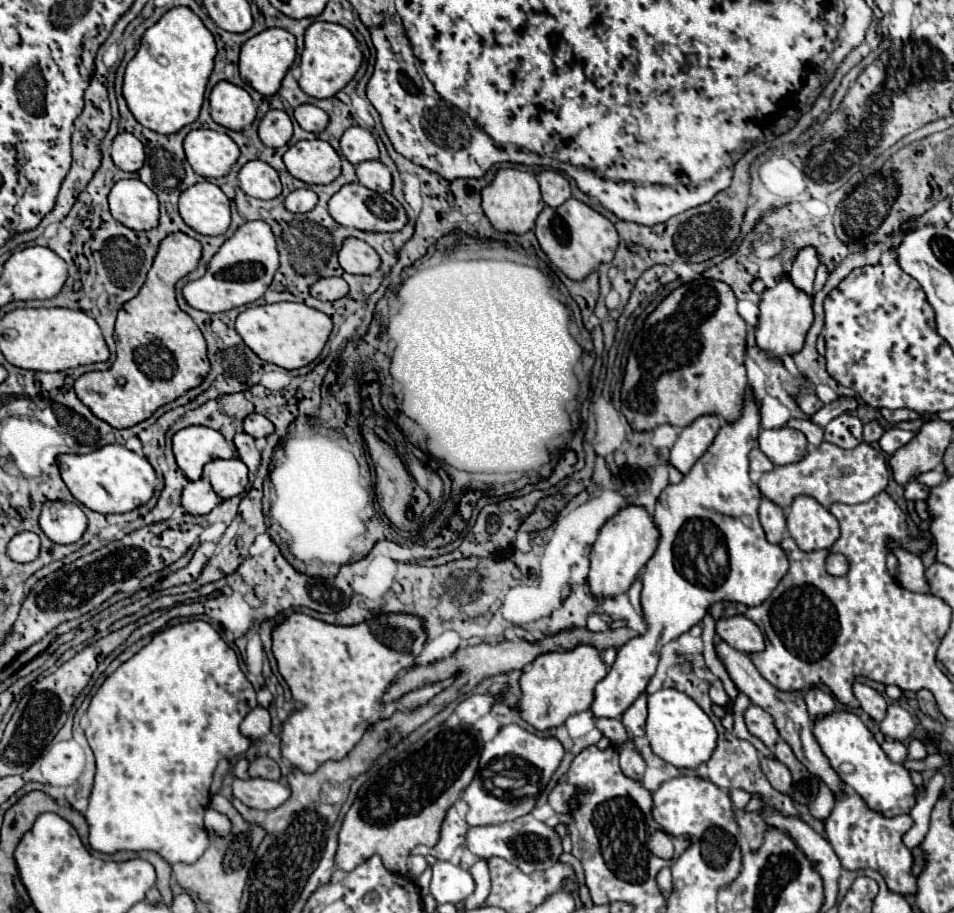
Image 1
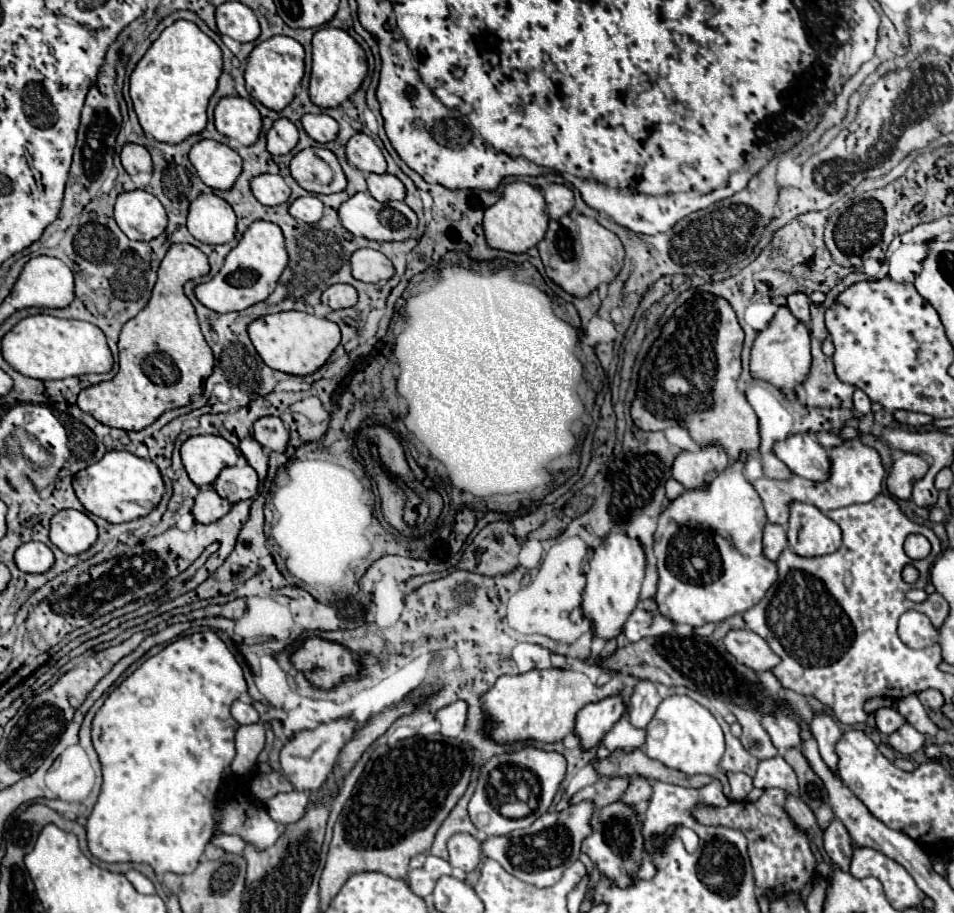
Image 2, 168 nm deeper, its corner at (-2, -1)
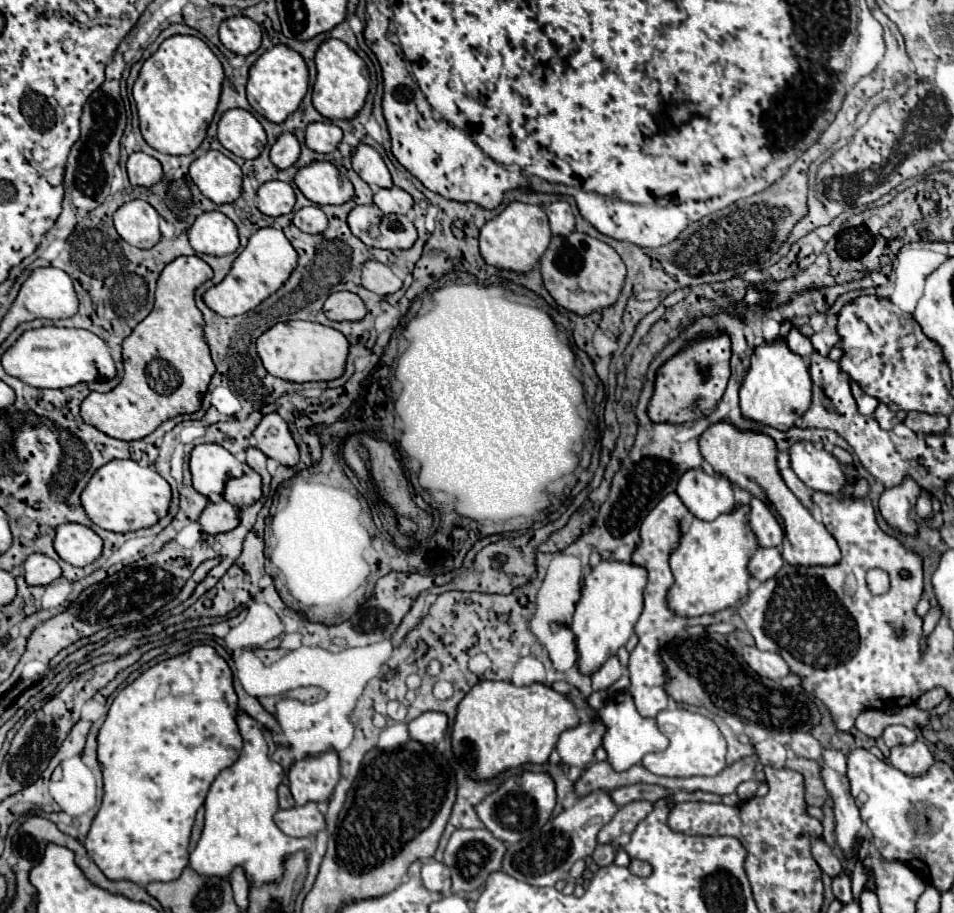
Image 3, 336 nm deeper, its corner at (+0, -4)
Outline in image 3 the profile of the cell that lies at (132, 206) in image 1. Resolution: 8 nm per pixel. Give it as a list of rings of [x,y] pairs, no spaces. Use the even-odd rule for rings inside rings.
[[[131,200],[115,212],[115,228],[119,236],[135,248],[151,248],[159,242],[159,220],[157,210],[145,200]]]

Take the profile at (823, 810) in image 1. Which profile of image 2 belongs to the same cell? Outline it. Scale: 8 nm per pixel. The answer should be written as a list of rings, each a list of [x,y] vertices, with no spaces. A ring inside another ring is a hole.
[[[833,817],[829,827],[823,831],[823,847],[833,863],[837,863],[843,871],[849,871],[851,839],[845,831],[845,825],[837,817]]]

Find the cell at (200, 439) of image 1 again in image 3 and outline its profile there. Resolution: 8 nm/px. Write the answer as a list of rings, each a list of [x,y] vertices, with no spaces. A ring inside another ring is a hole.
[[[219,444],[195,446],[189,468],[193,474],[193,486],[203,496],[223,494],[227,480],[243,476],[243,464]]]

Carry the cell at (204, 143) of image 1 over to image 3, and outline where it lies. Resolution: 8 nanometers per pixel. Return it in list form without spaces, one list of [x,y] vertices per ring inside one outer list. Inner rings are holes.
[[[209,150],[201,158],[197,158],[191,164],[189,174],[191,174],[191,180],[199,186],[201,194],[207,196],[215,204],[229,204],[229,202],[235,202],[241,196],[241,182],[243,182],[241,168],[231,158],[227,158],[225,154],[221,154],[217,150]]]

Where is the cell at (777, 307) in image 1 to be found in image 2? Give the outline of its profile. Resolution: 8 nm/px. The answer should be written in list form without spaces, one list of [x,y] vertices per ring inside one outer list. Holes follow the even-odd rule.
[[[781,305],[763,333],[757,335],[751,349],[751,375],[773,383],[779,389],[795,389],[805,381],[811,367],[811,349],[809,349],[809,329],[799,321],[787,305]]]

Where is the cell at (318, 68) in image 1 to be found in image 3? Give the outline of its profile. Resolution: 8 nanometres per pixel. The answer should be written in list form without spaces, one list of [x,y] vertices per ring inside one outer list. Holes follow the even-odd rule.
[[[327,40],[315,54],[317,80],[313,86],[313,106],[329,120],[351,120],[359,114],[369,94],[369,70],[365,62],[341,40]]]

